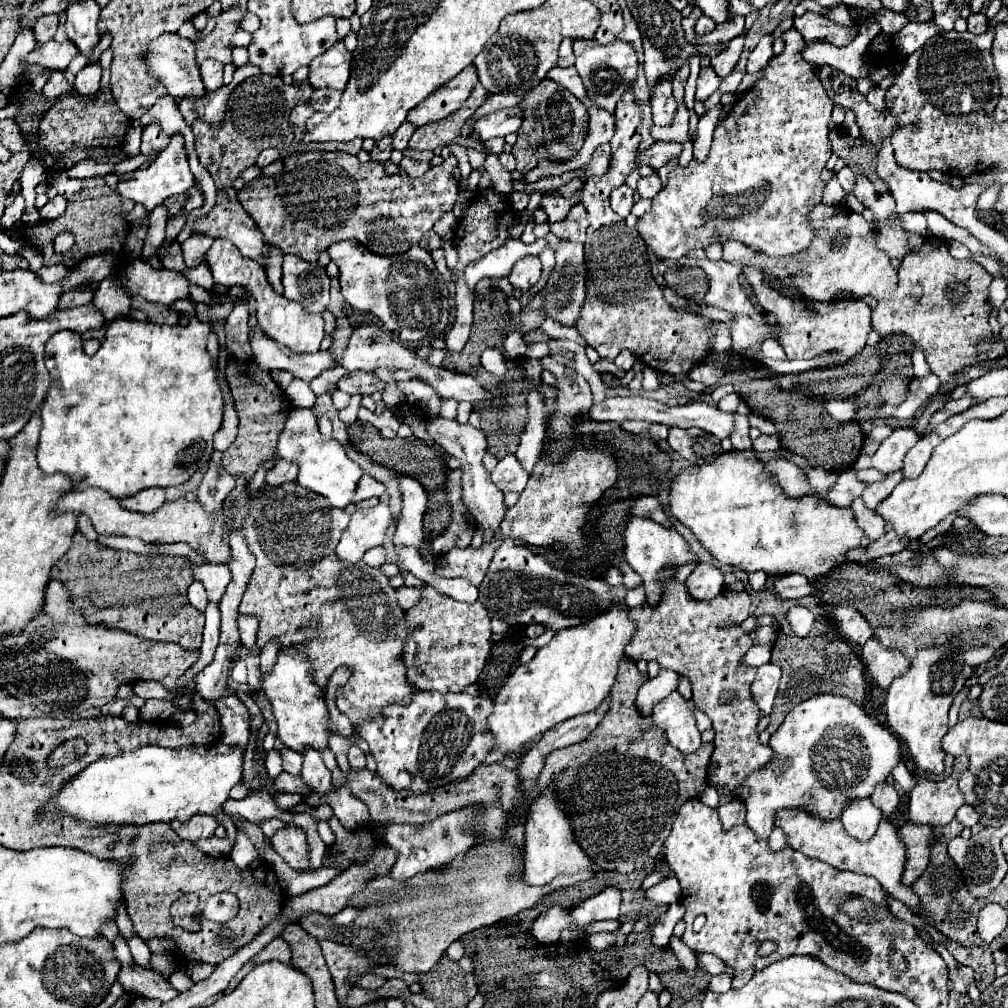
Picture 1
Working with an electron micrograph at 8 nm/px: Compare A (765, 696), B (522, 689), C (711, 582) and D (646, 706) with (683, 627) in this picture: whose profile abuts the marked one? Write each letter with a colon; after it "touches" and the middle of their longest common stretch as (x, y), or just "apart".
A: touches (751, 694)
B: touches (633, 632)
C: touches (700, 600)
D: touches (670, 669)

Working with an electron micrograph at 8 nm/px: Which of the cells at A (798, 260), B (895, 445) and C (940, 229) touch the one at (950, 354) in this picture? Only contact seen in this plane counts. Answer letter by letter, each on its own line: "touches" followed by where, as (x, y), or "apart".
A: touches (894, 289)
B: apart
C: touches (939, 237)

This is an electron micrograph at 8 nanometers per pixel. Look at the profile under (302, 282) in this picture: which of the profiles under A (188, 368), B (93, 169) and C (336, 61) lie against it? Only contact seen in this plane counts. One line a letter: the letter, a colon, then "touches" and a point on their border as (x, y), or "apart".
A: apart
B: apart
C: apart

